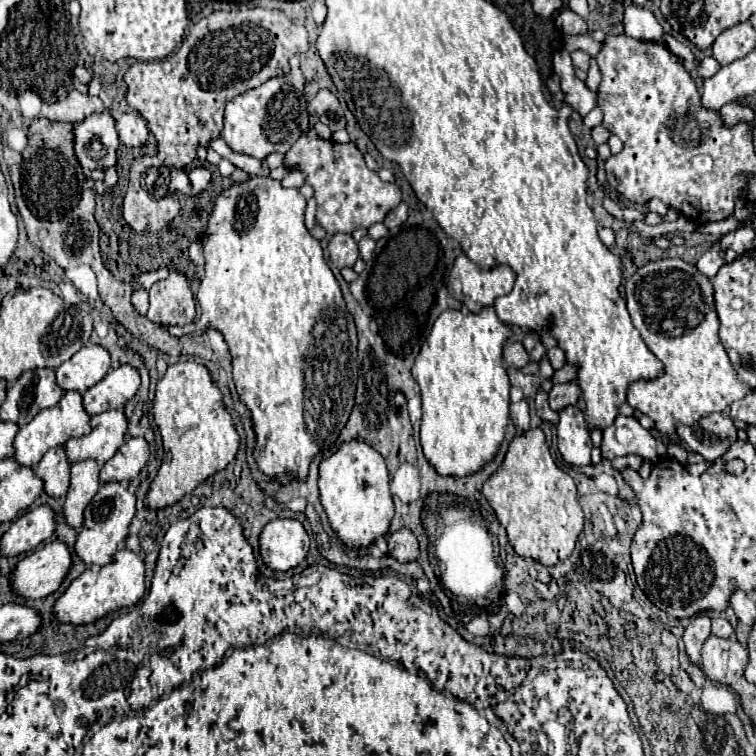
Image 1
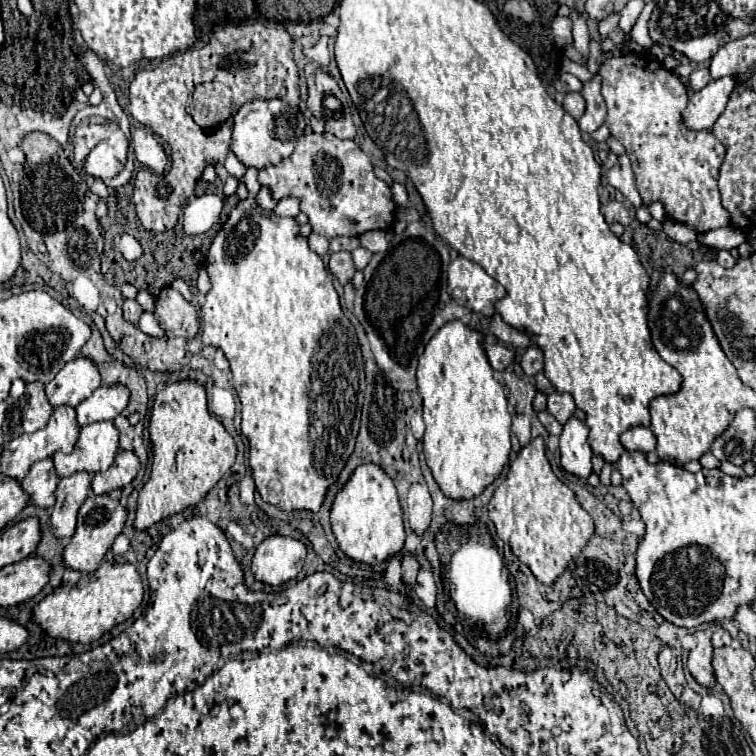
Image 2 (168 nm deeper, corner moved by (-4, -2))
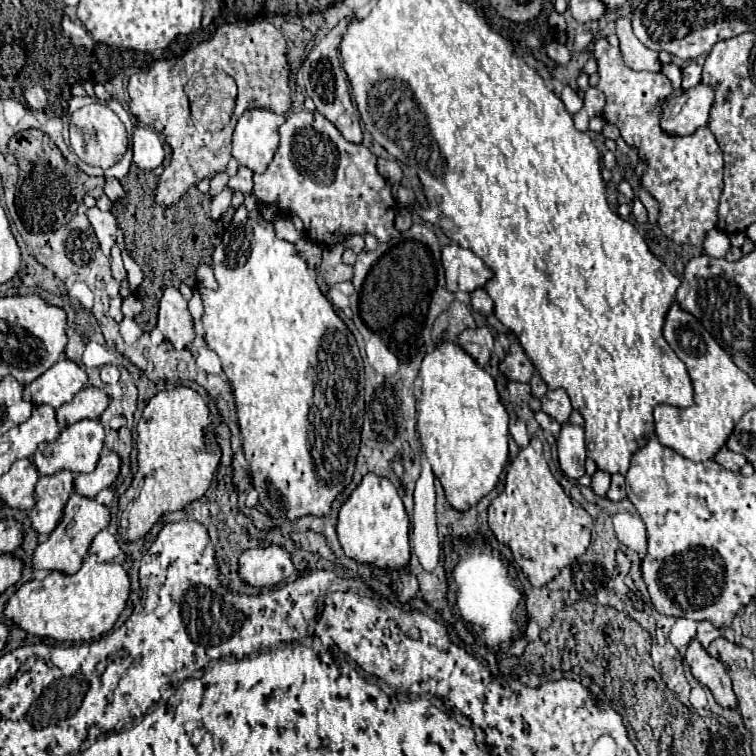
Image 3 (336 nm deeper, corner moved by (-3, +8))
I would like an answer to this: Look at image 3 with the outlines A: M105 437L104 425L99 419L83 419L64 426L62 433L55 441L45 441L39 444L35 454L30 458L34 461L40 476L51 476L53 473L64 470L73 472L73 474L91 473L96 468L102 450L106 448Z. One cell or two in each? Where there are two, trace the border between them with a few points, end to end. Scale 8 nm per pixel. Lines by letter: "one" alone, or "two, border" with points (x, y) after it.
A: one

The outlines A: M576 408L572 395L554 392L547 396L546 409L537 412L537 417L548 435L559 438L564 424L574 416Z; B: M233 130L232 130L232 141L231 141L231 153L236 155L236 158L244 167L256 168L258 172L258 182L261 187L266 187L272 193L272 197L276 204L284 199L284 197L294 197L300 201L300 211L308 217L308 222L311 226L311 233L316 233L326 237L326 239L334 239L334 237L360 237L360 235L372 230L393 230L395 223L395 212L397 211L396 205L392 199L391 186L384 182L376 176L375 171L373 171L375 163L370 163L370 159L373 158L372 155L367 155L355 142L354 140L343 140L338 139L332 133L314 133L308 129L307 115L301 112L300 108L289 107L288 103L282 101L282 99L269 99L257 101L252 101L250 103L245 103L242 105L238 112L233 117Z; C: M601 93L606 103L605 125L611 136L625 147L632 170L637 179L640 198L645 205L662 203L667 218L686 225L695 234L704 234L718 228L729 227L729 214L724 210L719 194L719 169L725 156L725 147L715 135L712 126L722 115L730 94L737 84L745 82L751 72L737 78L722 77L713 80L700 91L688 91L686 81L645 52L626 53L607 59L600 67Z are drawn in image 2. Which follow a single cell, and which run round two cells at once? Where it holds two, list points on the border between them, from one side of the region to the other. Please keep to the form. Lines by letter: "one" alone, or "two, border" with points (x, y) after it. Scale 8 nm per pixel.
A: two, border (545, 411), (554, 418), (563, 425)
B: two, border (306, 129), (295, 141), (292, 152), (286, 158), (275, 165), (266, 166), (259, 170)
C: two, border (689, 91), (688, 100), (681, 110), (682, 122), (692, 130), (710, 130)

